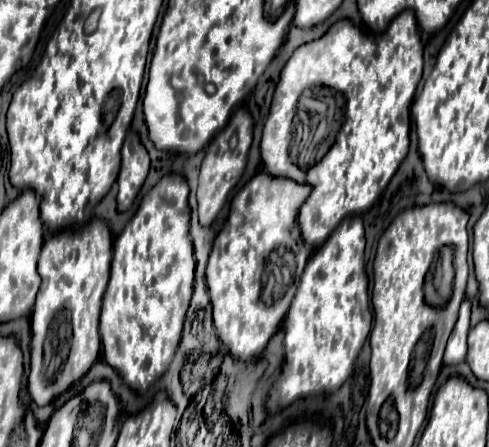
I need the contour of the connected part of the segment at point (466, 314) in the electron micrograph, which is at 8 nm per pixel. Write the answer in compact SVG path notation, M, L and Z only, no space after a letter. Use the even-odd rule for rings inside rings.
M464 300L460 306L460 316L454 326L454 332L448 340L446 354L444 354L444 364L460 364L466 358L466 338L470 330L470 300Z

